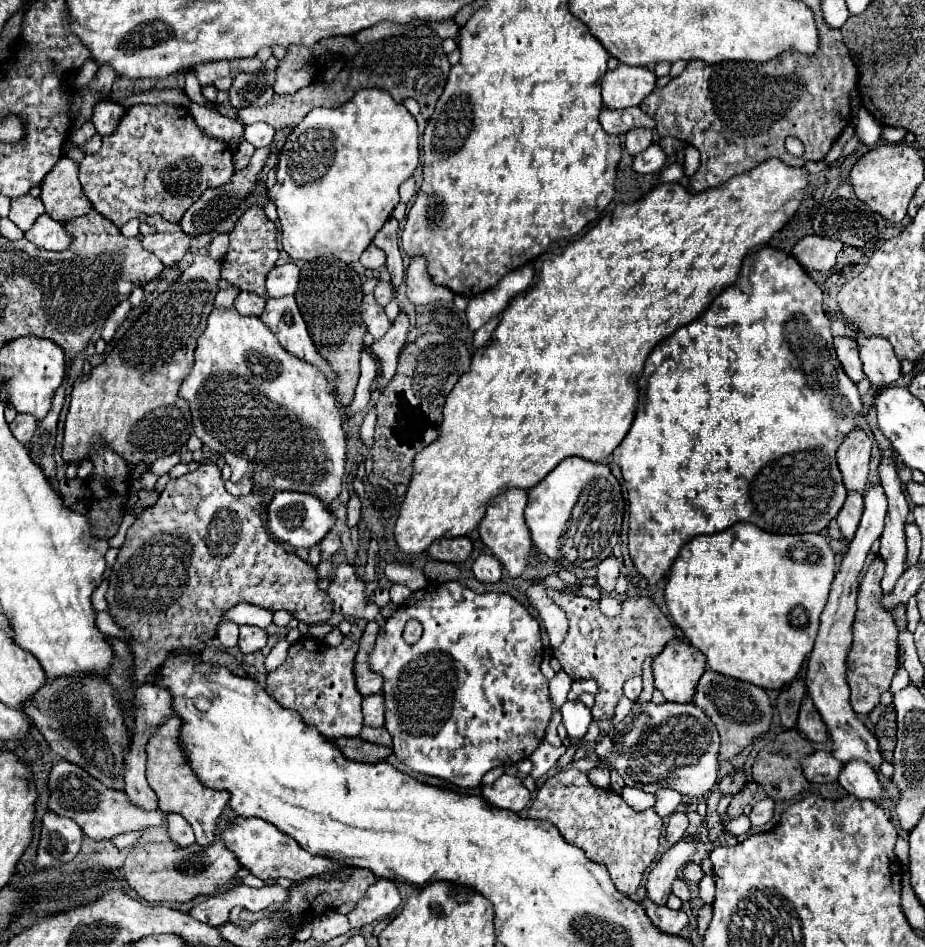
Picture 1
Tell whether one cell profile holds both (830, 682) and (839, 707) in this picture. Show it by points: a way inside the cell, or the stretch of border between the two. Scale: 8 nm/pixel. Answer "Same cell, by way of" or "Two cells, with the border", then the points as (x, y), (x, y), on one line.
Same cell, by way of (835, 695)

